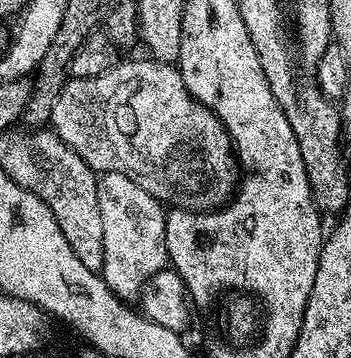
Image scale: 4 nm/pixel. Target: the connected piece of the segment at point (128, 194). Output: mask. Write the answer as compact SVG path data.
M118 172L103 173L97 179L96 193L103 232L103 266L100 275L121 300L135 301L148 279L169 265L165 244L167 213L161 201Z

